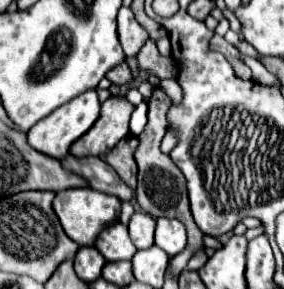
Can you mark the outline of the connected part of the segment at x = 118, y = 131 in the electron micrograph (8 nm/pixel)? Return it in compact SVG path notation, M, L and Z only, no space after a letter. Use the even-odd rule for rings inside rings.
M110 96L106 102L102 102L100 116L94 126L70 146L70 154L78 158L100 156L114 148L130 132L128 120L132 110L134 104L130 104L124 96Z

